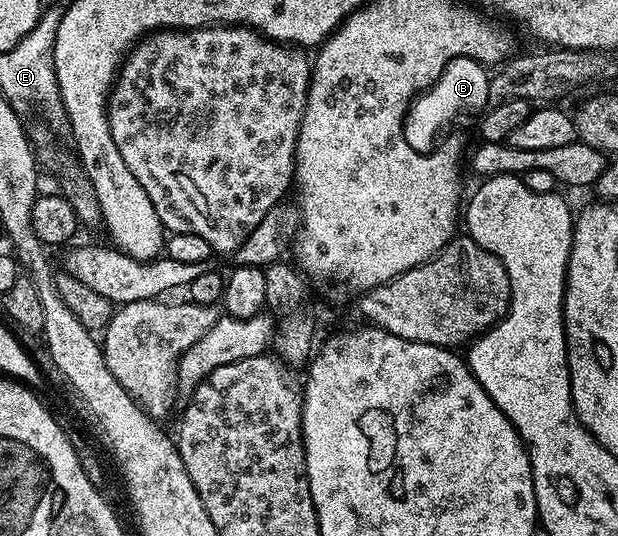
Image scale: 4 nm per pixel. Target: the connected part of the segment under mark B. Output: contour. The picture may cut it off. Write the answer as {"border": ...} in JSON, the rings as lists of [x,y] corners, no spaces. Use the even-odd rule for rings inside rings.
{"border":[[[467,56],[452,58],[440,78],[425,92],[415,96],[408,113],[408,139],[412,150],[433,153],[434,148],[461,120],[477,117],[491,107],[490,77],[487,65]]]}

